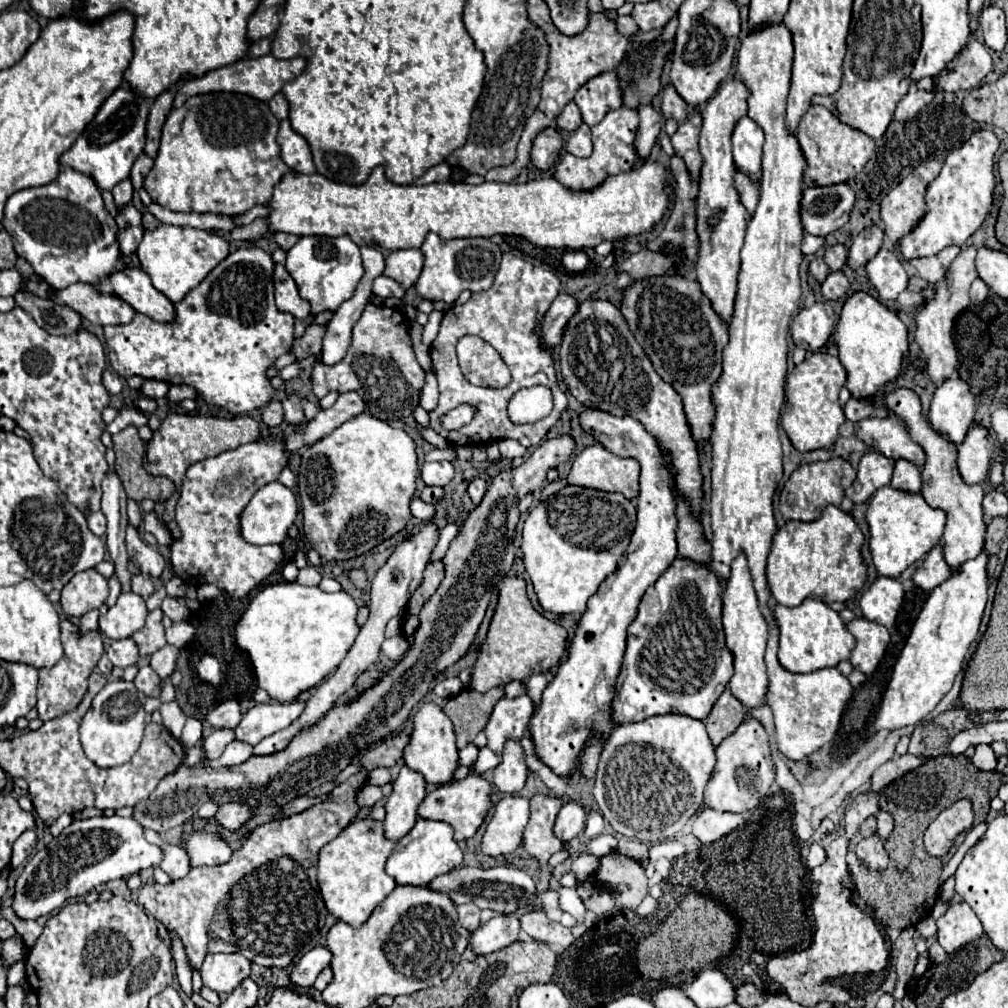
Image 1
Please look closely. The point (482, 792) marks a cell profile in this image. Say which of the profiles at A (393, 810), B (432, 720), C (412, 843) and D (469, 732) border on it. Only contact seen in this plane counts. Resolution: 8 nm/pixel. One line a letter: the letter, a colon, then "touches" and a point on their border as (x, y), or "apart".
A: touches (419, 805)
B: touches (445, 783)
C: touches (445, 822)
D: apart

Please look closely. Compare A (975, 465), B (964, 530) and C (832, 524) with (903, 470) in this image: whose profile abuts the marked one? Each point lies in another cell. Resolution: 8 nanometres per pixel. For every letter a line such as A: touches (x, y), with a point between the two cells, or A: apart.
A: apart
B: touches (921, 480)
C: apart

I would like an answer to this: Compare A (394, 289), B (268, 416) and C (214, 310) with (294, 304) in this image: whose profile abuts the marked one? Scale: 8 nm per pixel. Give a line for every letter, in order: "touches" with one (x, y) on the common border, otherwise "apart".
A: apart
B: apart
C: touches (274, 296)

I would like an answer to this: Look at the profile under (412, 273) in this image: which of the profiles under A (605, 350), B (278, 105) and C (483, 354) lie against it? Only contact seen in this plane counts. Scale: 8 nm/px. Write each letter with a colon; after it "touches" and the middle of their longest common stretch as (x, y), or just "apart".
A: apart
B: apart
C: apart

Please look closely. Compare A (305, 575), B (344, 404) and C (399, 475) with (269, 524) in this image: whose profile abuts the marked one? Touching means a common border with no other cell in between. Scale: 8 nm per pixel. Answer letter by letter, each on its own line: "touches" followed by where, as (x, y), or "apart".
A: apart
B: touches (241, 515)
C: touches (297, 498)

